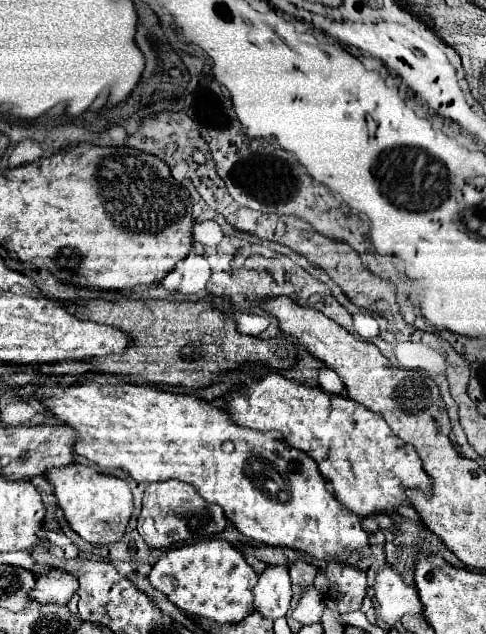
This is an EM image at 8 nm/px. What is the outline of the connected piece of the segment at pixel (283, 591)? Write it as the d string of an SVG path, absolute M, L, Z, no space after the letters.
M268 564L258 576L258 584L254 586L254 608L266 618L280 618L286 616L290 598L292 590L288 566Z

